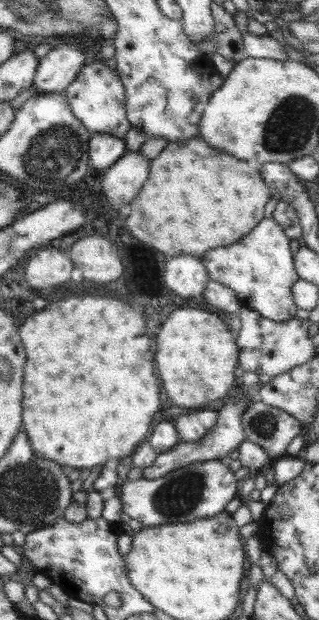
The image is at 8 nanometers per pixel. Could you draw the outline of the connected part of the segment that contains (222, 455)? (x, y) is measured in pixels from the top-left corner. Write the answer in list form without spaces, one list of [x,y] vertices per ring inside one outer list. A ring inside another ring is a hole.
[[[229,401],[217,412],[217,423],[207,432],[207,434],[196,442],[180,441],[170,450],[159,454],[156,460],[146,468],[143,468],[143,476],[152,480],[160,478],[178,467],[185,467],[196,461],[205,461],[219,459],[225,461],[228,454],[238,448],[238,445],[246,439],[242,428],[242,413],[244,412],[246,403],[231,403]]]

